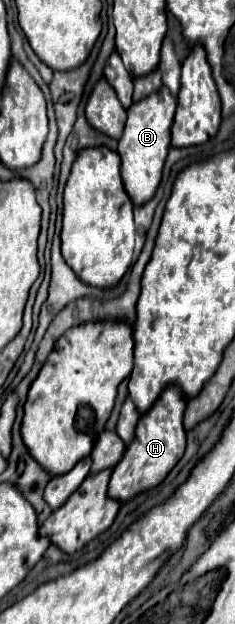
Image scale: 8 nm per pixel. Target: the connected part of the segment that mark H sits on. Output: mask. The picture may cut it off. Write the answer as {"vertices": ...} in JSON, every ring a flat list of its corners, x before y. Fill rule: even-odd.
{"vertices":[[167,386,161,396,155,400,155,404,141,414,139,424,135,428,135,438,127,446,123,458,113,468,111,482,109,482,109,496,127,502,135,494,157,486,169,470,177,464,177,460,185,452,185,430,183,430,183,412,185,412,187,398,181,392,179,386]]}

